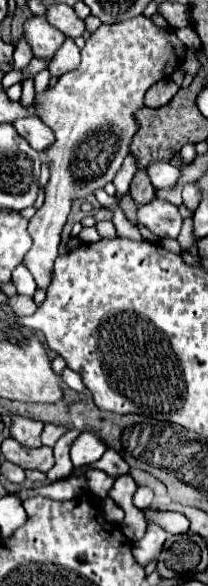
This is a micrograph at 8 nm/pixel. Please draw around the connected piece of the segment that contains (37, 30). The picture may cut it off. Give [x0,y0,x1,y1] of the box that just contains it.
[24,16,66,60]

